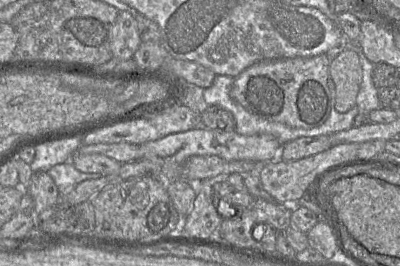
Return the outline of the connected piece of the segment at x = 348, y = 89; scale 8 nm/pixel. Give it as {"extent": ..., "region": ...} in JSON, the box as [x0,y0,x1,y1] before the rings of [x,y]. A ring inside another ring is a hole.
{"extent":[329,48,362,113],"region":[[[346,48],[330,61],[329,75],[336,89],[335,107],[338,112],[345,113],[356,105],[362,82],[362,66],[358,54]]]}

